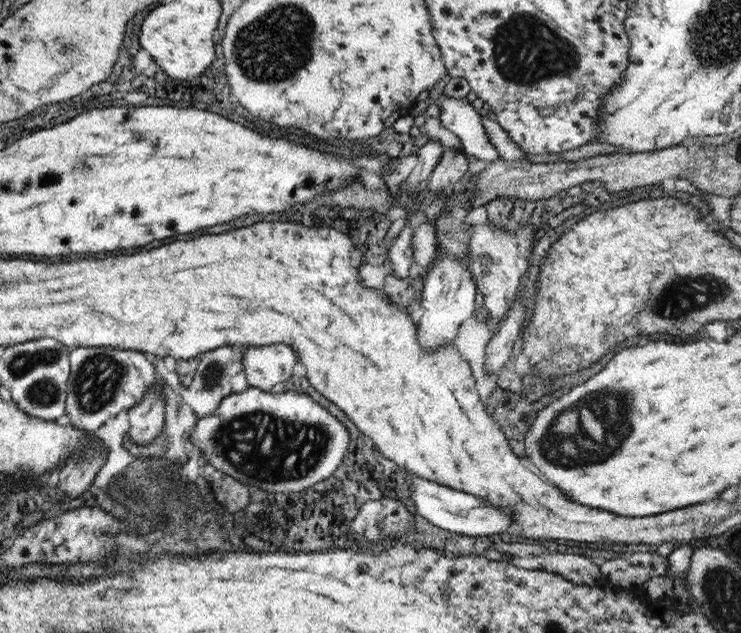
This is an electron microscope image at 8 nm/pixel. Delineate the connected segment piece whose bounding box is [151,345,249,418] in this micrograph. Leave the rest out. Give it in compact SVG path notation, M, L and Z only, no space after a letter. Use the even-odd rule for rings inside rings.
M231 345L199 353L196 360L190 365L193 377L192 382L188 387L183 387L181 385L176 371L169 372L167 370L164 359L157 357L151 362L151 364L158 377L164 380L166 387L175 390L175 393L179 394L181 404L187 405L196 418L203 418L204 416L209 416L215 408L219 406L219 402L230 393L229 380L231 380L232 376L242 372L241 357L242 352L247 347L249 346Z

